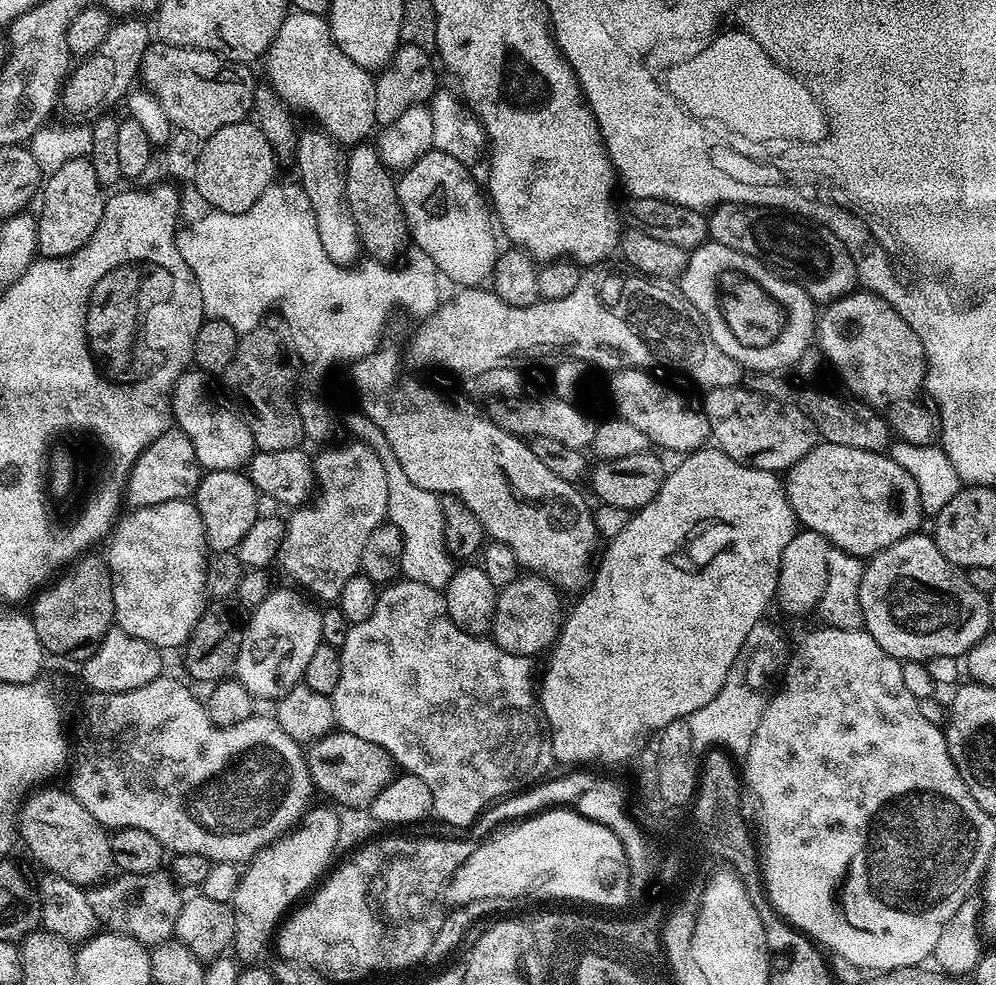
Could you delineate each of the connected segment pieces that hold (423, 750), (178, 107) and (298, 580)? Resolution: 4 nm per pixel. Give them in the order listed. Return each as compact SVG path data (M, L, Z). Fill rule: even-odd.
M400 578L387 585L377 595L374 614L370 614L370 618L366 618L364 622L351 625L348 630L352 633L352 636L346 634L348 648L341 646L339 649L341 660L364 660L364 668L341 668L341 672L344 673L344 680L341 678L338 680L340 692L334 689L330 697L333 704L333 712L336 715L337 725L343 731L355 734L356 688L360 688L360 734L358 738L366 738L366 742L374 742L374 746L382 746L382 750L389 752L392 755L392 759L396 761L397 765L407 775L422 778L422 782L426 782L426 786L430 786L432 811L435 819L445 820L448 826L452 828L467 829L476 821L473 812L476 812L476 809L480 808L480 805L484 804L491 796L500 796L501 798L510 796L514 792L521 791L545 779L553 771L553 769L551 770L552 764L554 765L552 738L542 719L542 713L538 703L538 692L534 687L534 676L532 680L533 661L529 657L510 654L506 650L499 648L491 639L471 636L469 632L463 632L463 630L457 627L453 627L451 629L452 633L448 636L449 642L452 643L452 649L449 652L439 652L439 642L432 640L428 644L428 660L423 660L420 656L412 656L411 650L408 649L407 638L400 635L407 628L434 627L436 624L436 604L438 608L437 589L430 586L422 586L422 582Z
M163 42L153 43L144 51L142 80L150 91L160 100L173 125L177 129L185 128L199 138L213 136L222 126L237 124L253 111L257 77L252 77L253 69L241 64L239 60L228 60L216 52L208 52L205 48L177 48L175 44Z
M352 438L349 444L340 444L337 448L324 448L320 453L315 453L312 470L316 474L314 499L295 509L291 513L292 517L287 517L278 564L279 567L284 567L285 574L293 580L291 583L301 584L296 586L305 593L313 592L318 599L328 600L324 602L336 602L340 599L342 586L346 586L346 582L350 582L350 578L360 572L360 559L366 546L366 538L374 534L377 526L385 523L388 515L386 470L375 450L359 438Z

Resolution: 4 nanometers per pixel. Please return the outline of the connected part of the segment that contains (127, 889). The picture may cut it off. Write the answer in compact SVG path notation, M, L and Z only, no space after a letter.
M162 870L150 874L121 873L115 876L95 885L88 892L88 901L97 923L107 931L132 936L145 946L169 941L175 933L177 916L184 901L173 877Z

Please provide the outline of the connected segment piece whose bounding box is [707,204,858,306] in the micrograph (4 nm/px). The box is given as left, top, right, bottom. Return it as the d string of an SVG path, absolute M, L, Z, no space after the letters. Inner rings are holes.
M717 204L707 213L707 217L711 243L730 246L742 254L755 256L769 268L802 286L802 290L806 290L806 294L817 305L827 306L833 300L841 300L857 287L858 277L854 258L850 258L850 250L842 246L840 239L829 228L823 228L813 220L805 220L802 216L783 210L761 208L759 204Z

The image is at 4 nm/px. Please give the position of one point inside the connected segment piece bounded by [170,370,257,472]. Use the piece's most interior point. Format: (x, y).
(220, 438)

